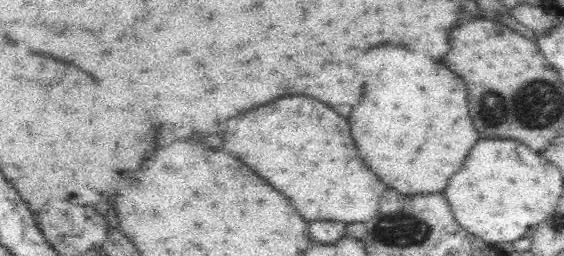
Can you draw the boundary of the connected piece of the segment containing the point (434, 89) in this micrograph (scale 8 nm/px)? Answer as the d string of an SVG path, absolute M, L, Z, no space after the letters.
M376 46L364 52L354 64L354 70L364 76L364 100L358 102L352 108L352 114L348 118L352 138L356 142L356 148L370 166L372 172L378 174L378 178L390 186L398 188L402 194L410 192L442 192L446 188L448 178L460 170L464 164L468 152L478 142L478 132L468 116L468 96L466 96L466 84L460 76L450 72L448 68L440 64L416 64L410 56L416 52L410 52L404 46Z

